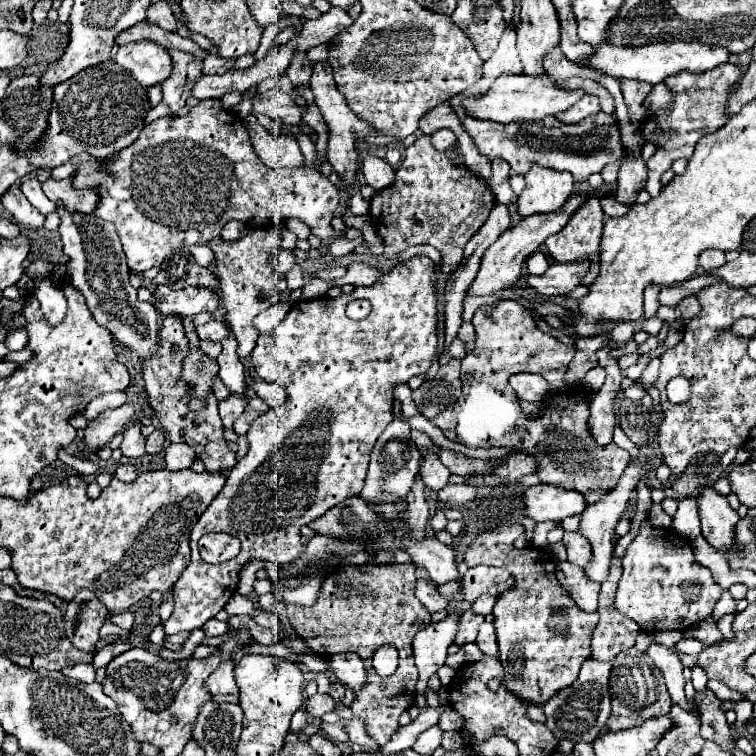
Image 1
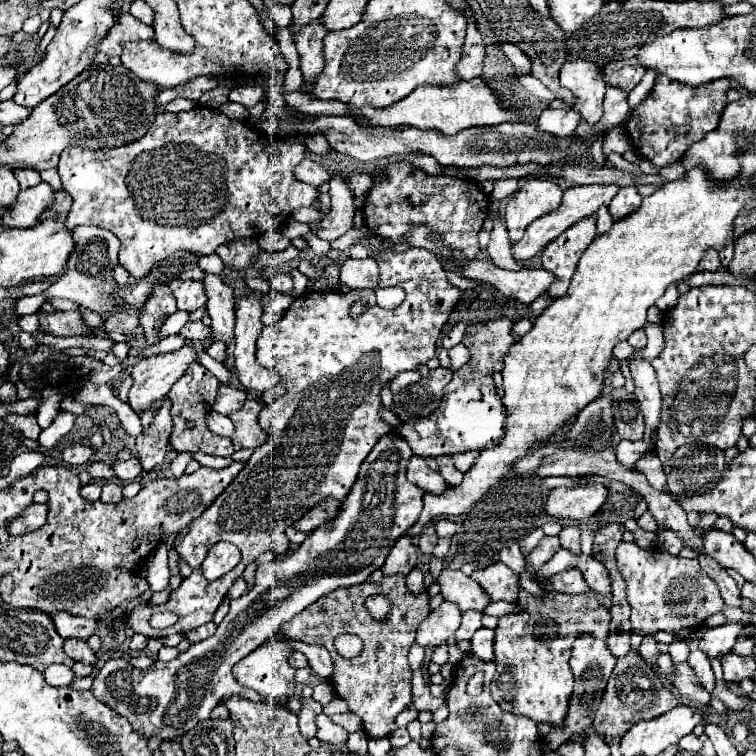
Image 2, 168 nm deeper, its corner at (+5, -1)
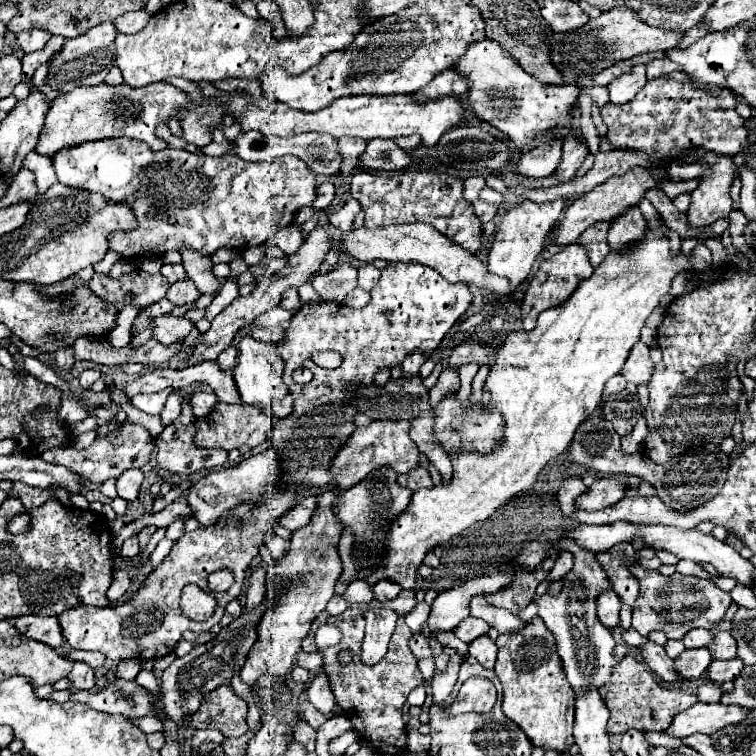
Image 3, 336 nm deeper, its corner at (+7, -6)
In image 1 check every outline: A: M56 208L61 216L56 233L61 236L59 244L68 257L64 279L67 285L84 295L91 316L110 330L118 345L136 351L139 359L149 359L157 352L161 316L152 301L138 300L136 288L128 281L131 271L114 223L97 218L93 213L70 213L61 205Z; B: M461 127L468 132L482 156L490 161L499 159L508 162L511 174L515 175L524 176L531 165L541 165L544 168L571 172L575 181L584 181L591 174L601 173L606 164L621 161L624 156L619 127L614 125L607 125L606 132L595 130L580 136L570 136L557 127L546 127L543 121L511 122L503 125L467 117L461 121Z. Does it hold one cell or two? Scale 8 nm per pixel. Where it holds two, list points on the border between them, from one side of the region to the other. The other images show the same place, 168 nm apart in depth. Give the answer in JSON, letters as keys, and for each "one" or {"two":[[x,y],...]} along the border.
{"A":"one","B":"one"}

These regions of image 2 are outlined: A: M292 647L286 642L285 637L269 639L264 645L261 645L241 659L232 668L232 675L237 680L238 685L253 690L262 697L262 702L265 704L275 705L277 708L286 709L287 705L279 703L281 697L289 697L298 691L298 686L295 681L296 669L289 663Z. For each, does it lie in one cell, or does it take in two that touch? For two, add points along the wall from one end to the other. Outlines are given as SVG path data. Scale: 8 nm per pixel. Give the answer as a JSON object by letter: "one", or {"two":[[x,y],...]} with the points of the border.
{"A":"one"}

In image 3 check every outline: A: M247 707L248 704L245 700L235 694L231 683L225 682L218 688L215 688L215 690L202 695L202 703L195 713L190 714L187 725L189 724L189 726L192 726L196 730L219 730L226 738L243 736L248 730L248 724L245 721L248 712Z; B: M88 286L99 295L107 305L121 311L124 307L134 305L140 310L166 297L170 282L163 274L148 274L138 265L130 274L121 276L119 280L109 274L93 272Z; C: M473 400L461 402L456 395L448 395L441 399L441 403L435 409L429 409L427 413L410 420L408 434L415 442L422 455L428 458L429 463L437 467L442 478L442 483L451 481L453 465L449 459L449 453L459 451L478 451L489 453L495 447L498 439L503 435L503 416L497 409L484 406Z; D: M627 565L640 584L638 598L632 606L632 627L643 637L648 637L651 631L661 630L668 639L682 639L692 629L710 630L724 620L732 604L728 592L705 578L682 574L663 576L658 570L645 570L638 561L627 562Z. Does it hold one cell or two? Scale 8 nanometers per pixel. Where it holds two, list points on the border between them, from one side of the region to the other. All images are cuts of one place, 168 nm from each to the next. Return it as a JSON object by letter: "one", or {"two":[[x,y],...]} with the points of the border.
{"A":"one","B":"one","C":{"two":[[434,409],[434,435],[448,453]]},"D":"one"}

